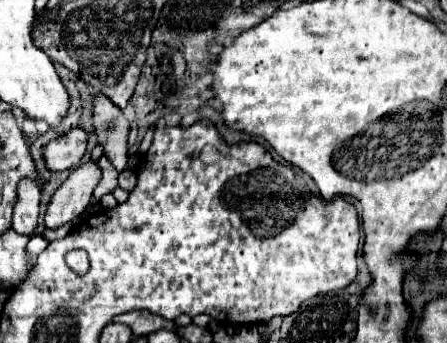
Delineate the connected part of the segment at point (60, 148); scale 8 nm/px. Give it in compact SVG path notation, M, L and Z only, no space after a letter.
M73 128L69 134L51 140L43 152L47 168L51 172L59 172L59 170L69 170L73 166L79 166L87 150L87 142L89 142L89 134L81 128Z

